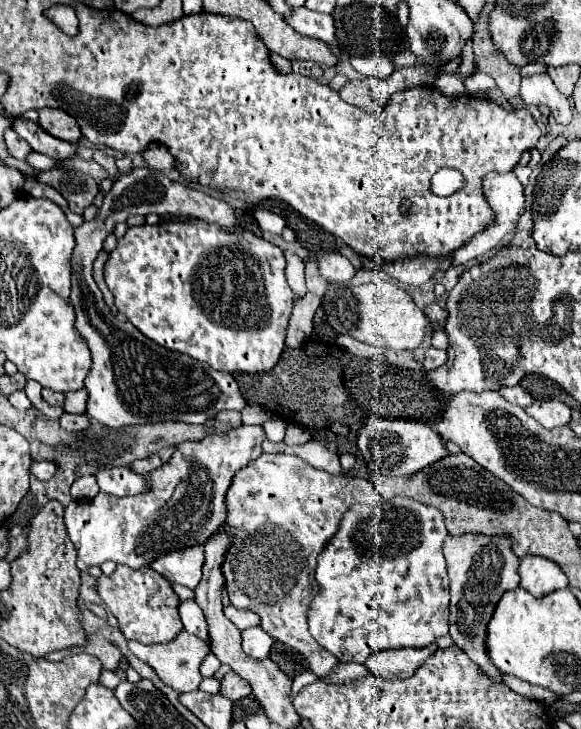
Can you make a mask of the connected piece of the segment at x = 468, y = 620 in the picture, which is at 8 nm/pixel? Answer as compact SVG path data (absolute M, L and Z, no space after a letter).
M449 534L443 544L443 554L451 578L449 634L455 640L455 644L483 670L483 674L487 674L491 680L501 682L501 674L491 664L485 650L485 630L501 594L505 590L519 586L519 558L511 548L511 538L483 534L467 534L467 536Z

